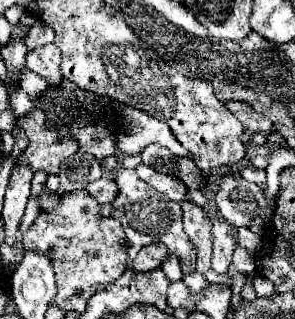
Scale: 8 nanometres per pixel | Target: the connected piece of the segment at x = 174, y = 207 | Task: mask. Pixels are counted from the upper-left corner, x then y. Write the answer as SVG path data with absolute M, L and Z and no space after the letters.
M121 168L115 174L115 182L119 186L119 196L113 200L113 218L123 224L125 236L131 242L131 254L135 254L141 246L147 246L151 242L163 242L167 250L179 258L183 272L195 272L195 246L189 240L189 236L183 230L183 210L179 202L169 200L165 194L151 188L147 182L139 180L135 170Z

